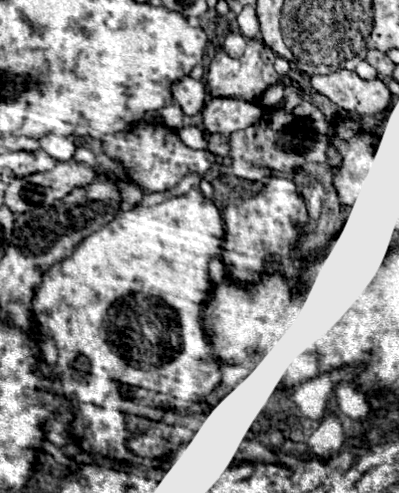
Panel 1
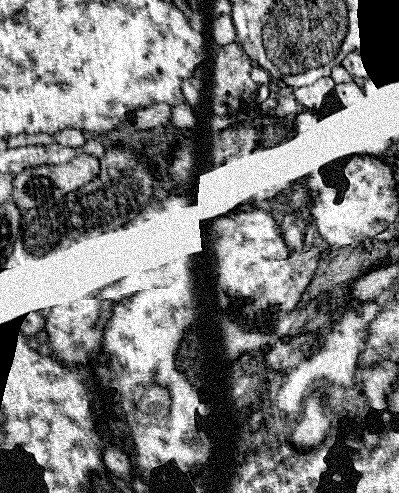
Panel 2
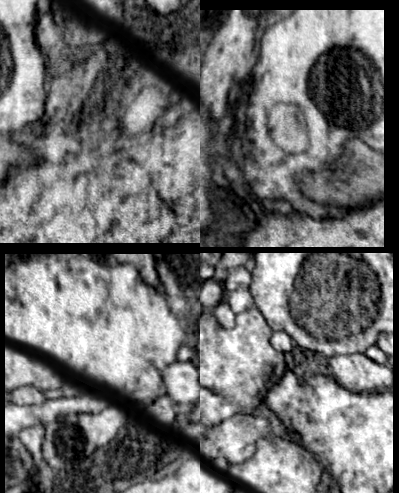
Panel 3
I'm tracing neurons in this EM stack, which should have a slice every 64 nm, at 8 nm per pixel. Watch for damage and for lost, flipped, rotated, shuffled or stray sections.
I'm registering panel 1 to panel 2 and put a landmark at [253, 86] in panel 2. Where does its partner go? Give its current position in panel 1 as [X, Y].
[278, 75]

